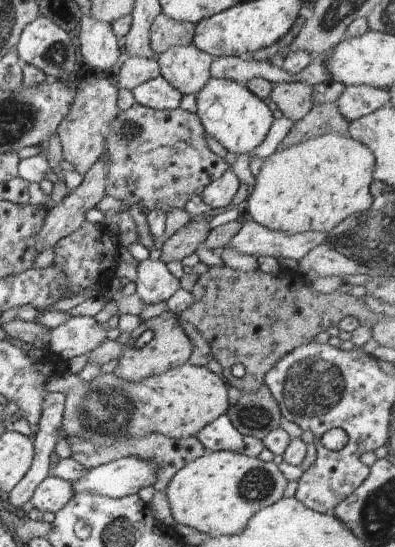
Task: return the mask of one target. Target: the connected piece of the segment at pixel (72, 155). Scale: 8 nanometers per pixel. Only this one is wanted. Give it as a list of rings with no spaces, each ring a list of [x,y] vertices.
[[[96,74],[80,80],[68,114],[56,129],[59,142],[63,147],[63,159],[70,162],[76,172],[87,173],[89,168],[104,154],[106,141],[110,134],[110,125],[120,114],[117,101],[118,88],[107,80],[107,75]]]

